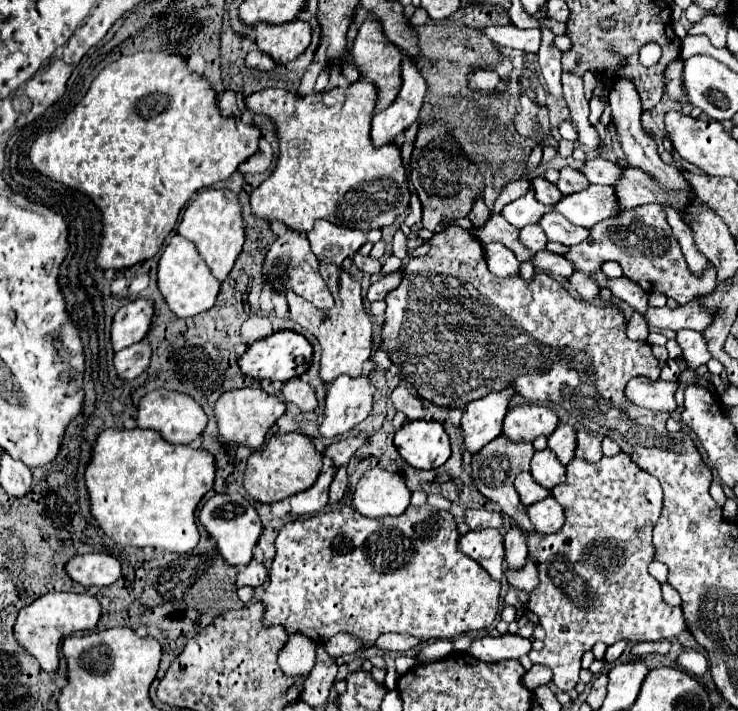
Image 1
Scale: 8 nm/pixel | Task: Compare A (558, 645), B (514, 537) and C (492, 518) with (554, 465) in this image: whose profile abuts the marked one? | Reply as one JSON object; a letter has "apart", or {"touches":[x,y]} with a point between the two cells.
{"A":{"touches":[563,481]},"B":"apart","C":"apart"}

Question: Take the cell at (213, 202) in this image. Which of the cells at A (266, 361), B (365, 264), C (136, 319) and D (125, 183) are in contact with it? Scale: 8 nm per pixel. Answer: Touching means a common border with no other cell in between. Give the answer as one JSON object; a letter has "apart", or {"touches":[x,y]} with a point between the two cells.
{"A":"apart","B":"apart","C":"apart","D":{"touches":[192,197]}}

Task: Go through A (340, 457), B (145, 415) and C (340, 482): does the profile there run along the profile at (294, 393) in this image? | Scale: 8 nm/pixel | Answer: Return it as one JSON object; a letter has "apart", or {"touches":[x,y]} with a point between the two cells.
{"A":"apart","B":"apart","C":"apart"}

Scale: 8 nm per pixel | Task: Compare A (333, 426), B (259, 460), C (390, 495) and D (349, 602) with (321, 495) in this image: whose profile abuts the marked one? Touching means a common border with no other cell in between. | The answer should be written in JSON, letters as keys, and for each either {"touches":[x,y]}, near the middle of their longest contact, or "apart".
{"A":"apart","B":{"touches":[306,488]},"C":"apart","D":{"touches":[314,513]}}

